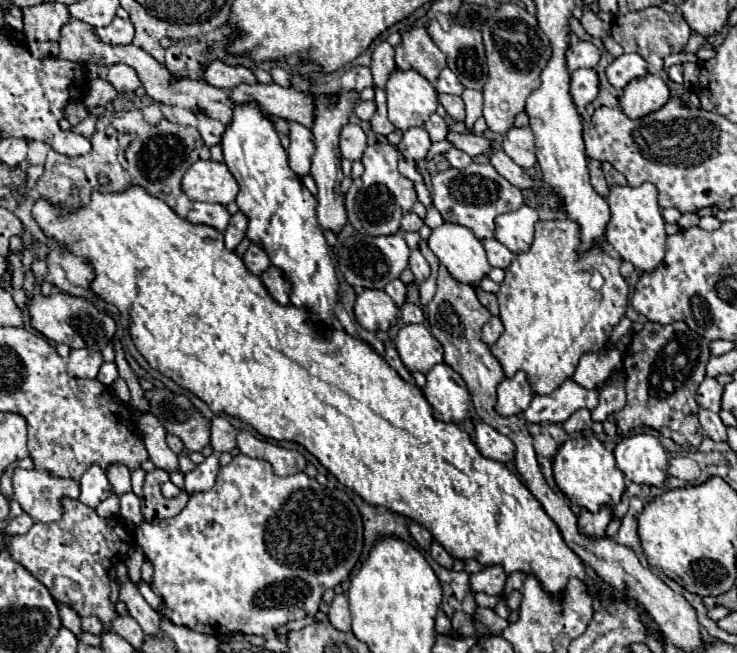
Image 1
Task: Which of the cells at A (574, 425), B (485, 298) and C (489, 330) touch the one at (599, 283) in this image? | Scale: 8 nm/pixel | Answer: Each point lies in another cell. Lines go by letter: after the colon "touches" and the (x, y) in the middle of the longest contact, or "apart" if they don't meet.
A: apart
B: touches (498, 305)
C: touches (501, 333)

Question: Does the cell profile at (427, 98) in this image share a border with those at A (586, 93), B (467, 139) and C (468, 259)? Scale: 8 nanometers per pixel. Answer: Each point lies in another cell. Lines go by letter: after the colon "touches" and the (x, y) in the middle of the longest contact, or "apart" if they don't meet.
A: apart
B: apart
C: apart

